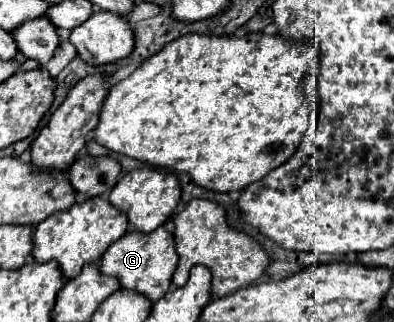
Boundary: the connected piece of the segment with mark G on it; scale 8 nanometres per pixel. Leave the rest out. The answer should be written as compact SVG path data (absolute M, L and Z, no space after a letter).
M165 227L155 229L153 233L137 233L129 231L125 237L115 241L99 261L99 271L107 277L115 277L121 285L121 289L127 291L137 291L145 297L149 297L151 303L157 303L171 285L171 275L177 267L177 253L175 253L175 243L173 235L167 233Z

